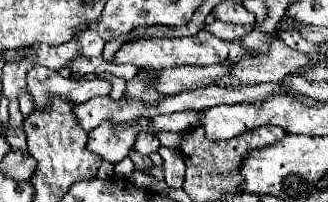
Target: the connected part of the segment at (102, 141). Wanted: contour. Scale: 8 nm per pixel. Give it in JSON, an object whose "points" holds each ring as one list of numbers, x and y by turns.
{"points":[[105,120,101,126,89,132,89,150,101,154,101,158,111,164,117,164,129,156,139,132,141,130,137,130,137,126,123,126,119,130,117,122]]}

